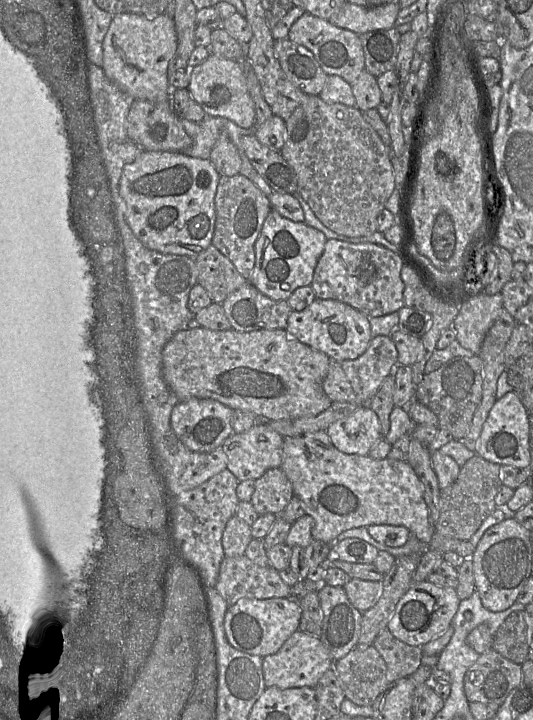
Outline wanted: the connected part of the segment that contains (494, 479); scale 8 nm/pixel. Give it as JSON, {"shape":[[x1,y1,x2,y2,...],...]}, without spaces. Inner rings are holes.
{"shape":[[475,455,462,467,454,483,440,489,440,516,436,523,436,533,444,537,469,541,482,523,497,508,495,498,504,485,500,479,501,465]]}

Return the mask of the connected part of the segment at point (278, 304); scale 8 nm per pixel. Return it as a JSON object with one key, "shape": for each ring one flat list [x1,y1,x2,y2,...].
{"shape":[[249,282,230,293,222,307,237,331,286,329,293,311,287,300,273,300]]}

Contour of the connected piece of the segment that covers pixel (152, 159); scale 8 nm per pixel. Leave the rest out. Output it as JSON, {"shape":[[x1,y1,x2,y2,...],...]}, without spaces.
{"shape":[[141,152,132,163,124,166,120,180,126,219,134,235,147,248,163,254,198,255,212,245,215,196,220,178,209,159,182,153]]}

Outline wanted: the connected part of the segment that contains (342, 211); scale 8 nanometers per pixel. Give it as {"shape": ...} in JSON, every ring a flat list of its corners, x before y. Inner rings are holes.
{"shape":[[309,95,308,100,296,108,292,115,286,120,286,141,280,150,283,158,294,169,297,182,298,193,302,199,307,202,316,217,333,232,346,237,364,237,375,233,377,230,377,217,385,208,385,203,396,189,395,174,392,167,391,159,393,157,391,144,387,147,377,132,364,120,362,111,357,107,350,107,340,103,326,103,319,95]]}

